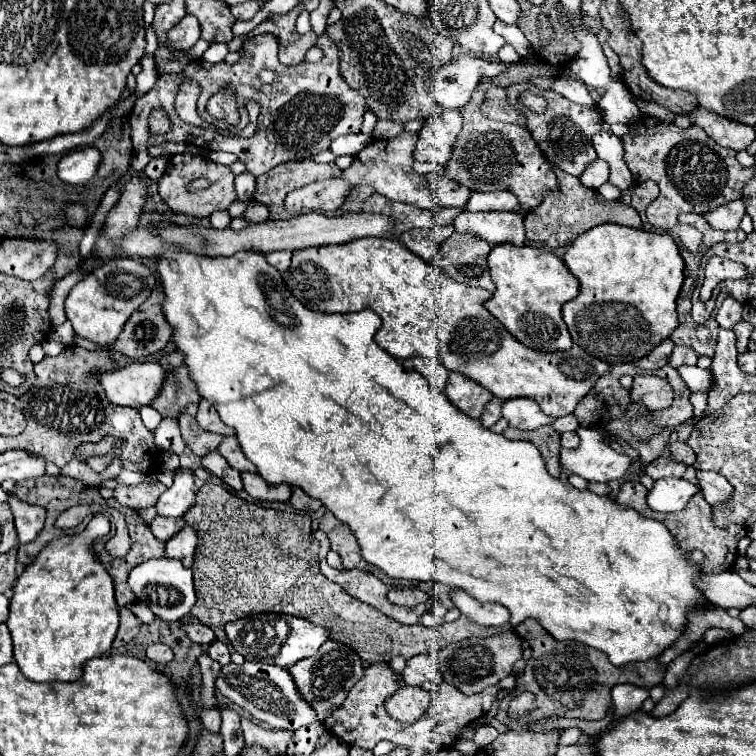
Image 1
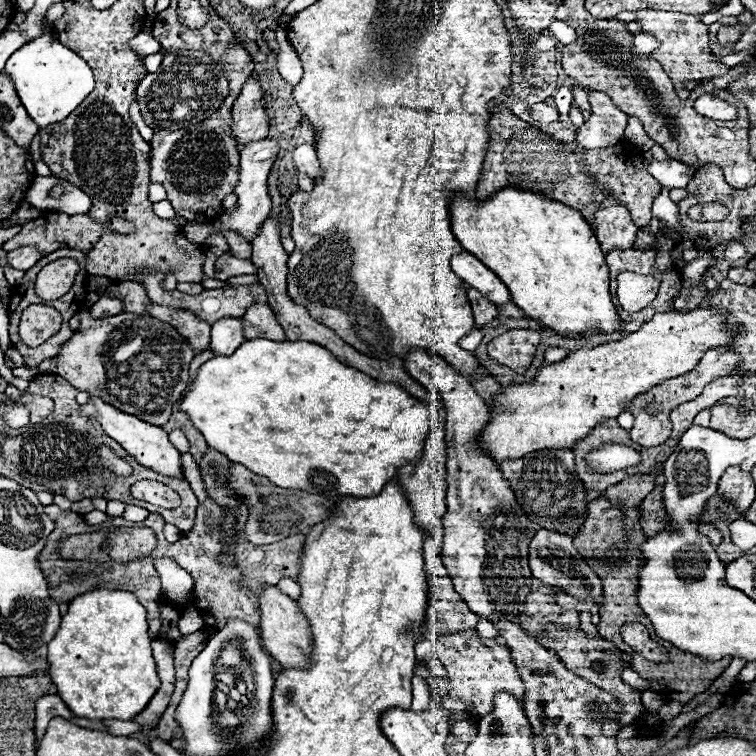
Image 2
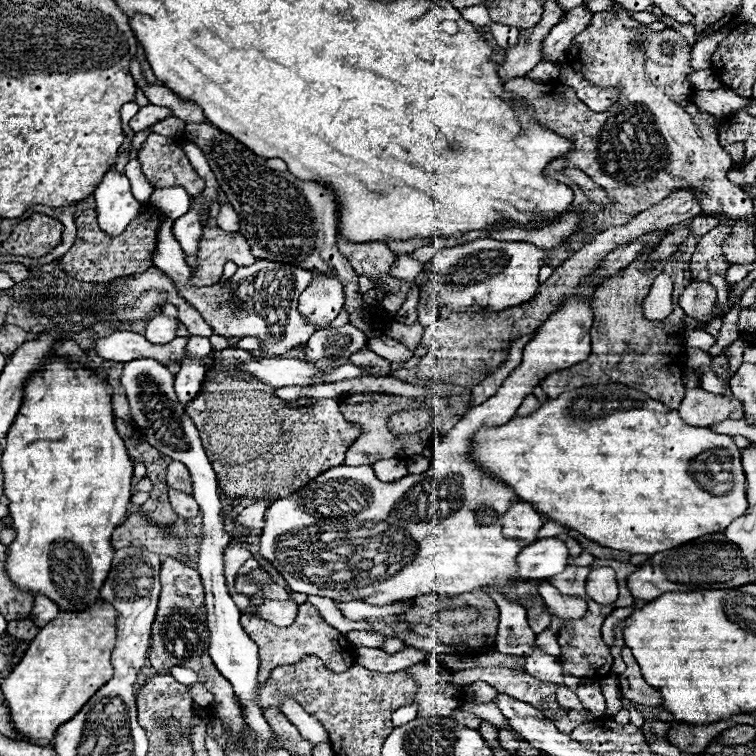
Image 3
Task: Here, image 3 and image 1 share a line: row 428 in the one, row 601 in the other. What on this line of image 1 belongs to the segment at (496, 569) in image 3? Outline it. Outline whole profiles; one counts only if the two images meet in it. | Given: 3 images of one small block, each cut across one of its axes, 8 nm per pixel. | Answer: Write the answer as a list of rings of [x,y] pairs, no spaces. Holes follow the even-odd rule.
[[[452,590],[450,592],[450,600],[454,602],[454,606],[468,616],[472,622],[482,624],[482,626],[502,626],[510,620],[510,612],[504,606],[498,604],[482,604],[474,598],[470,598],[468,594],[464,594],[464,590]]]

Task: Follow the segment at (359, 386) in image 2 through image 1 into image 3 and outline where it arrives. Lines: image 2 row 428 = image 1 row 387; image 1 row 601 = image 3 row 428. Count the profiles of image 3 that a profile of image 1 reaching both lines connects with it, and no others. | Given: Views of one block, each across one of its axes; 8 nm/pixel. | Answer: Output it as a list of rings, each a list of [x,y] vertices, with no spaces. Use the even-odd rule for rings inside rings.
[[[618,382],[586,384],[582,388],[576,388],[574,396],[572,394],[560,394],[554,400],[542,402],[540,408],[528,416],[514,416],[510,422],[506,422],[502,426],[478,428],[470,440],[470,458],[474,460],[478,470],[490,474],[496,480],[502,480],[506,486],[510,486],[516,492],[518,500],[530,502],[540,514],[548,516],[556,524],[566,526],[570,530],[576,530],[582,536],[590,538],[592,542],[598,542],[600,546],[608,546],[614,550],[626,550],[630,554],[650,554],[652,556],[656,552],[676,548],[678,544],[684,544],[686,540],[694,540],[694,538],[704,536],[704,534],[724,532],[726,524],[730,524],[730,520],[742,516],[748,508],[746,492],[744,492],[746,478],[744,478],[744,470],[740,464],[740,450],[736,448],[736,444],[732,442],[730,436],[716,434],[716,432],[710,432],[708,428],[700,428],[700,426],[688,426],[680,418],[678,410],[668,410],[664,404],[640,394],[634,388],[618,384]],[[708,488],[728,488],[728,492],[714,494],[714,490],[708,490]]]

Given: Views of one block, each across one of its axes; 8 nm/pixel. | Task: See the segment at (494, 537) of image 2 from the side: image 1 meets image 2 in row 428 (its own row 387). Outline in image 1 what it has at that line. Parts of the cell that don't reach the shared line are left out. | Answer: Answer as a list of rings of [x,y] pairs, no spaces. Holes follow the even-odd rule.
[[[450,372],[444,394],[460,412],[468,414],[470,418],[480,418],[484,406],[492,400],[492,394],[486,388],[478,386],[458,372]]]

